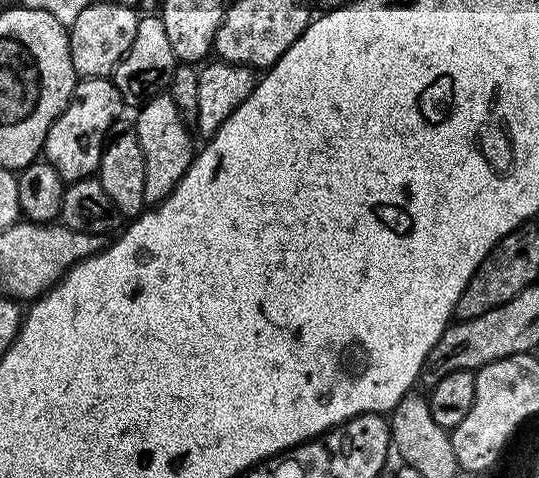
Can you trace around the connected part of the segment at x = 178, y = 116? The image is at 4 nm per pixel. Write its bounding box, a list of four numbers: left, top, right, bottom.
[132,94,196,206]

